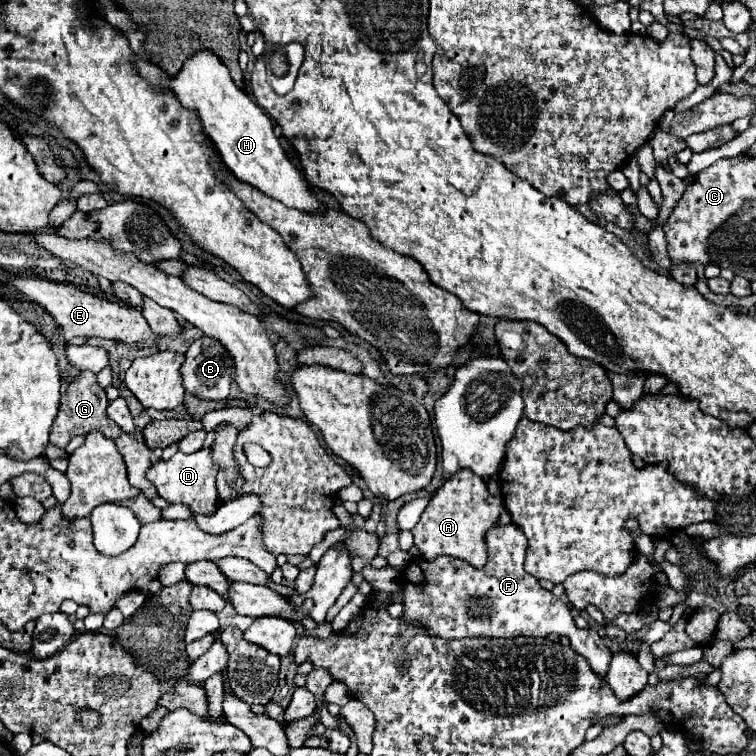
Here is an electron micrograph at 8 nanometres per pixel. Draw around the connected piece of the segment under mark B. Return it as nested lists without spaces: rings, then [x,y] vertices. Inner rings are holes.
[[[209,336],[197,338],[189,350],[185,352],[183,362],[183,386],[187,392],[201,400],[225,400],[229,396],[229,386],[235,374],[235,362],[231,354],[225,350],[225,346]]]

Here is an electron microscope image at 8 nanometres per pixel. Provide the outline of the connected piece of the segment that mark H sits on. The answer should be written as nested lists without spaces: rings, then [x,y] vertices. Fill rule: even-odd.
[[[213,50],[191,52],[179,74],[173,77],[171,87],[181,104],[199,114],[203,130],[217,146],[221,160],[241,182],[259,188],[263,194],[283,202],[285,206],[307,212],[321,210],[321,202],[309,192],[307,180],[289,162],[273,134],[273,120],[245,90],[235,86],[227,66],[223,66],[221,58]]]

